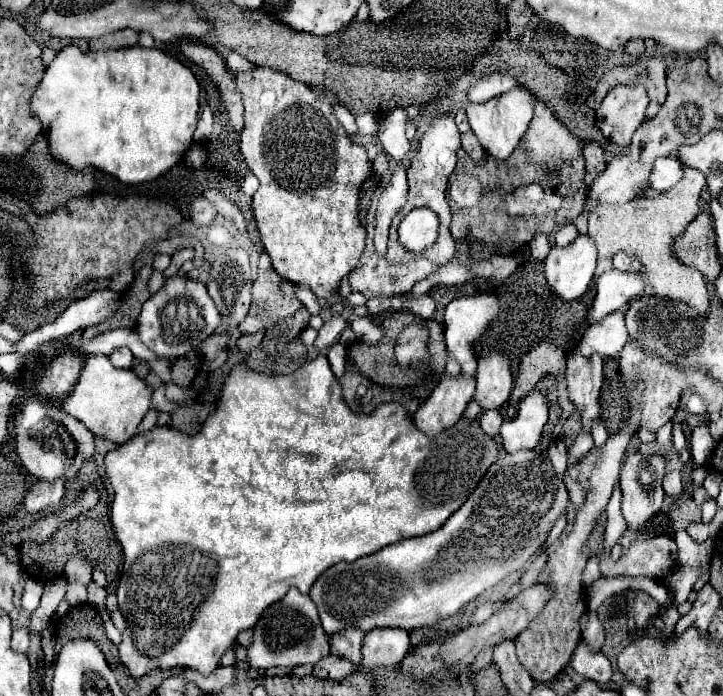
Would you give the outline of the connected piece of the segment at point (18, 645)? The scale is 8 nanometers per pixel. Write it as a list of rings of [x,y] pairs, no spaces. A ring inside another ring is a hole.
[[[15,628],[11,636],[11,647],[18,652],[26,652],[29,648],[30,634],[26,628]]]

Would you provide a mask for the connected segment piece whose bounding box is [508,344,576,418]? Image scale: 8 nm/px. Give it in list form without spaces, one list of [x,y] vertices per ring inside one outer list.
[[[540,344],[532,352],[528,352],[520,360],[516,382],[508,398],[508,416],[514,418],[520,400],[534,390],[536,382],[540,382],[546,374],[552,374],[558,380],[558,404],[562,408],[562,416],[570,418],[576,412],[576,408],[568,402],[564,372],[566,372],[566,356],[554,344]]]

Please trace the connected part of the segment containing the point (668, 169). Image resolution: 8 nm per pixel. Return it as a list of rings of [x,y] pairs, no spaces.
[[[666,156],[666,158],[658,158],[650,176],[650,186],[654,190],[670,190],[680,178],[682,178],[682,168],[684,164],[676,158],[676,156]]]

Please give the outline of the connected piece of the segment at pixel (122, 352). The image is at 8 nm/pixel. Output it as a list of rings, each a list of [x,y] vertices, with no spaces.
[[[116,348],[112,354],[110,354],[110,362],[116,366],[116,368],[130,368],[132,366],[132,352],[130,348]]]

